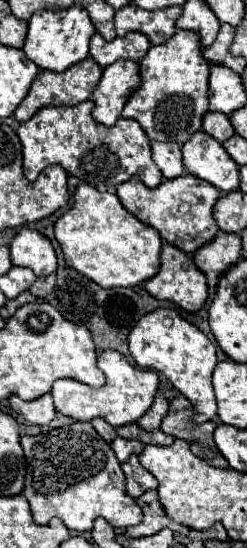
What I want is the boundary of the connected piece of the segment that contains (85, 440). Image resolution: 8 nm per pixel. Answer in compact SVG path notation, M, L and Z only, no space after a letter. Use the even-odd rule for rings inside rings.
M71 423L69 427L57 427L43 435L21 437L21 447L27 459L27 475L23 495L27 497L33 513L33 521L39 525L49 523L49 519L59 517L71 531L91 531L97 517L105 517L113 527L125 529L141 523L143 513L137 501L125 491L125 475L121 463L111 451L109 443L91 427L91 423Z

